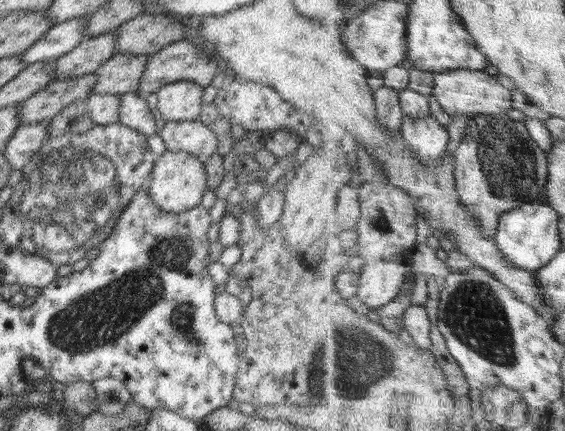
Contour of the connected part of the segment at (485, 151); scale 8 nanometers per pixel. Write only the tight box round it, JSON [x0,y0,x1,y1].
[455,113,548,237]

